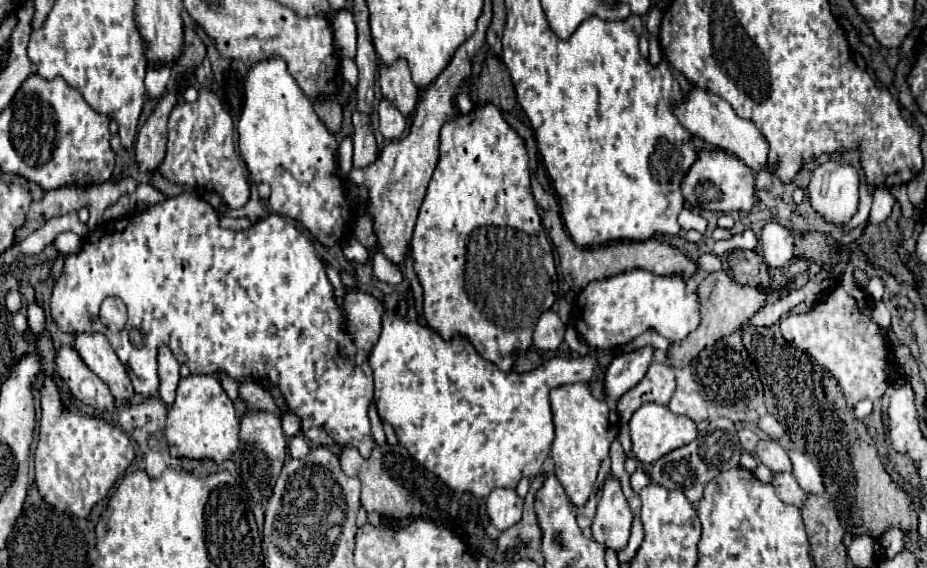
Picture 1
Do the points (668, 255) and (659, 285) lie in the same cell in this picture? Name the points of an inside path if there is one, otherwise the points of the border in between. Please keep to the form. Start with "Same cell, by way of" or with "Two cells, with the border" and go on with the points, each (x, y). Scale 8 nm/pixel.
Two cells, with the border (580, 292), (591, 282), (606, 280), (611, 278), (611, 276), (617, 276), (617, 274), (638, 269), (648, 270), (659, 276), (677, 275), (688, 280)

